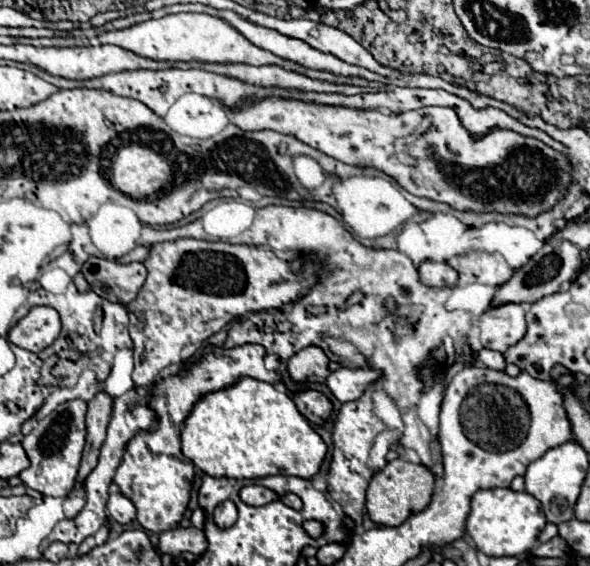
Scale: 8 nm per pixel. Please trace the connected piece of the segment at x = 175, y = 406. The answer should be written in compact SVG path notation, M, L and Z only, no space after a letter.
M243 344L235 346L231 350L223 348L213 348L209 346L203 354L203 358L195 364L189 366L187 372L167 376L167 378L157 378L155 380L155 396L151 400L151 408L157 412L159 426L157 430L151 432L141 432L137 434L127 450L125 456L113 476L113 482L119 486L121 494L129 498L135 508L137 508L137 522L149 530L149 532L165 532L175 528L189 504L189 494L191 494L191 484L195 476L195 466L189 462L189 458L183 456L181 452L181 422L187 418L191 412L193 404L197 398L221 390L225 386L231 386L235 380L243 376L251 376L257 380L265 380L271 384L279 384L279 374L269 372L263 366L265 350L259 344Z

